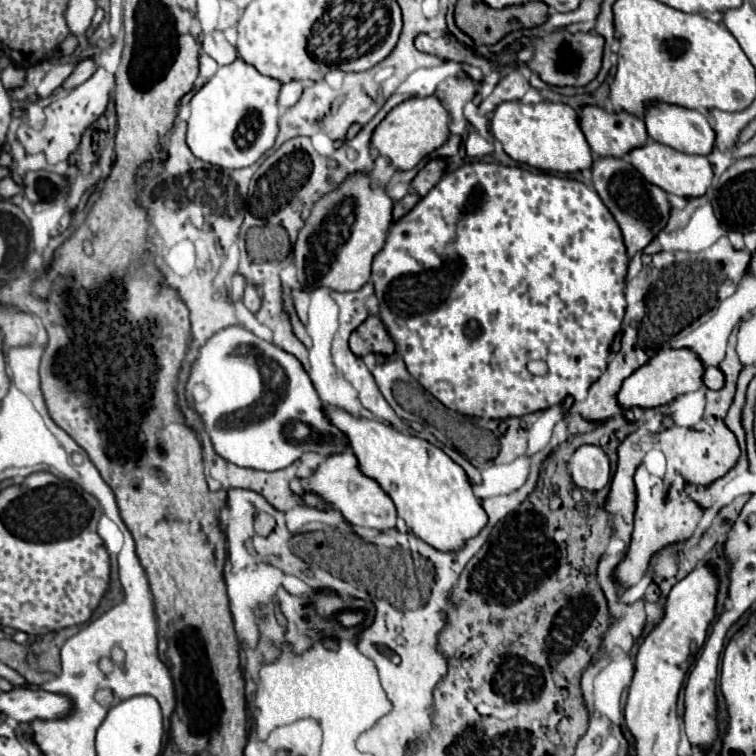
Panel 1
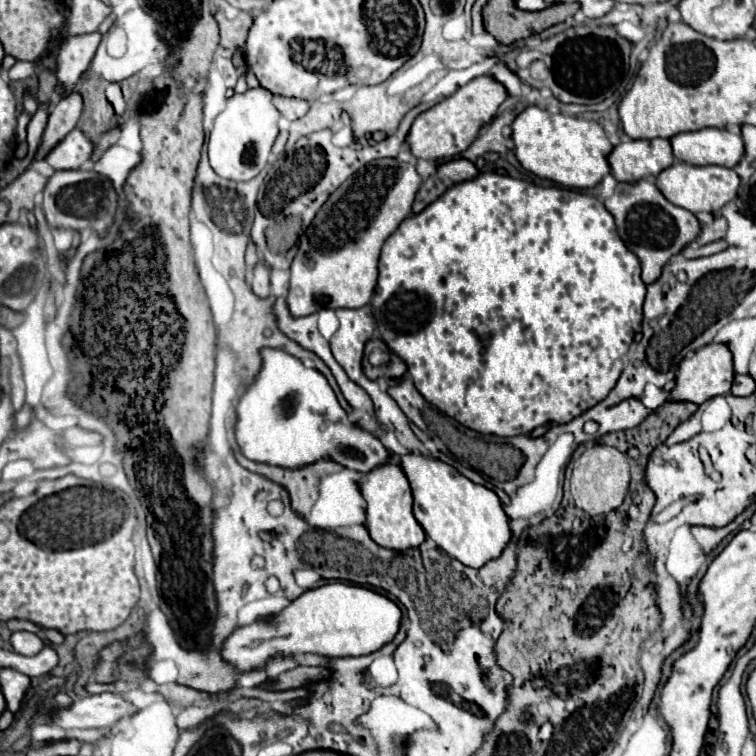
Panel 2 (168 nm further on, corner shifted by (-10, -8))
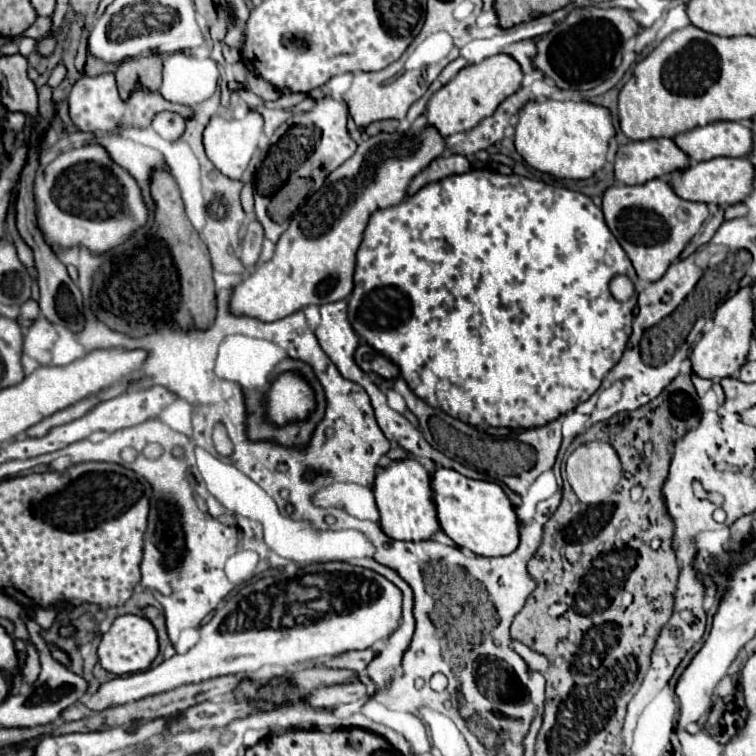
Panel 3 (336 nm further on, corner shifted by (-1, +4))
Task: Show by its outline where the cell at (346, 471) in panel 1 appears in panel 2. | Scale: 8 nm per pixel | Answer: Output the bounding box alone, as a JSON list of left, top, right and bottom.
[358,462,426,550]

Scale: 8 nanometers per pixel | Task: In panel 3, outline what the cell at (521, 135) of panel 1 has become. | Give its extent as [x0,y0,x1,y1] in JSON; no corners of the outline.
[515,102,615,180]

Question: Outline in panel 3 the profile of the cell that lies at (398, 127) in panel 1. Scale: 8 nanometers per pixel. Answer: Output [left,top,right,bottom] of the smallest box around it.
[425,54,523,136]

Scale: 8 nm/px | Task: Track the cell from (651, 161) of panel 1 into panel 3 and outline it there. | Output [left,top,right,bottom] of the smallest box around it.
[669,158,755,206]

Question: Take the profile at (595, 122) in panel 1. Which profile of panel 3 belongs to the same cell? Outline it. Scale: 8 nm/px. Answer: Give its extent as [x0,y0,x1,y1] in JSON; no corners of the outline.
[615,138,691,186]

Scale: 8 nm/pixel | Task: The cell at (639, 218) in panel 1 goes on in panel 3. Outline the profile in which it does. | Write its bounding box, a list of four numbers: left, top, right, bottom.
[603,178,709,282]

